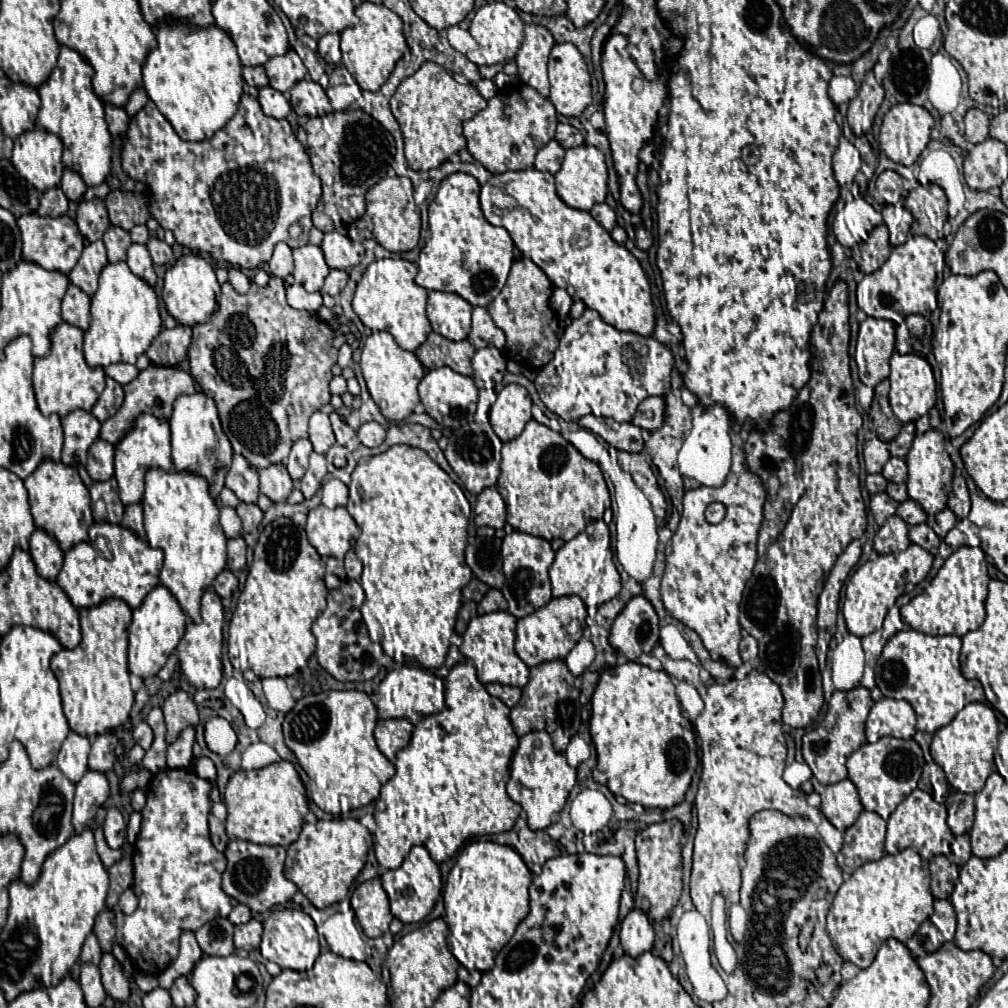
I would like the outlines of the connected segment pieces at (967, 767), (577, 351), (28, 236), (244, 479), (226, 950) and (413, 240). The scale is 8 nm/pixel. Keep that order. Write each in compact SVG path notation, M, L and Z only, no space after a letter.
M969 703L955 719L935 731L931 743L933 761L945 771L947 781L961 793L977 793L983 789L987 777L994 771L994 757L997 751L999 721L987 703Z
M585 309L585 313L579 319L573 319L565 329L553 361L549 361L539 371L535 379L535 387L545 407L557 413L567 423L577 421L583 415L601 415L601 417L611 417L623 423L623 421L633 421L633 413L637 405L647 397L669 393L673 365L675 365L675 359L667 345L659 343L653 337L641 337L637 333L617 331L615 327L607 325L597 311Z
M25 213L17 219L17 225L21 229L23 257L27 261L35 261L37 265L41 265L45 269L59 269L63 273L69 273L73 269L73 265L77 263L77 259L83 251L83 239L85 237L81 237L77 223L69 215L41 217L39 213Z
M233 453L225 485L245 503L255 503L259 497L259 473L239 453Z
M217 917L207 921L201 929L195 931L197 943L207 955L231 955L233 947L233 923L229 919Z
M385 177L375 183L367 195L367 215L373 219L373 237L391 253L405 253L417 247L421 231L420 210L414 201L414 187L407 177Z

